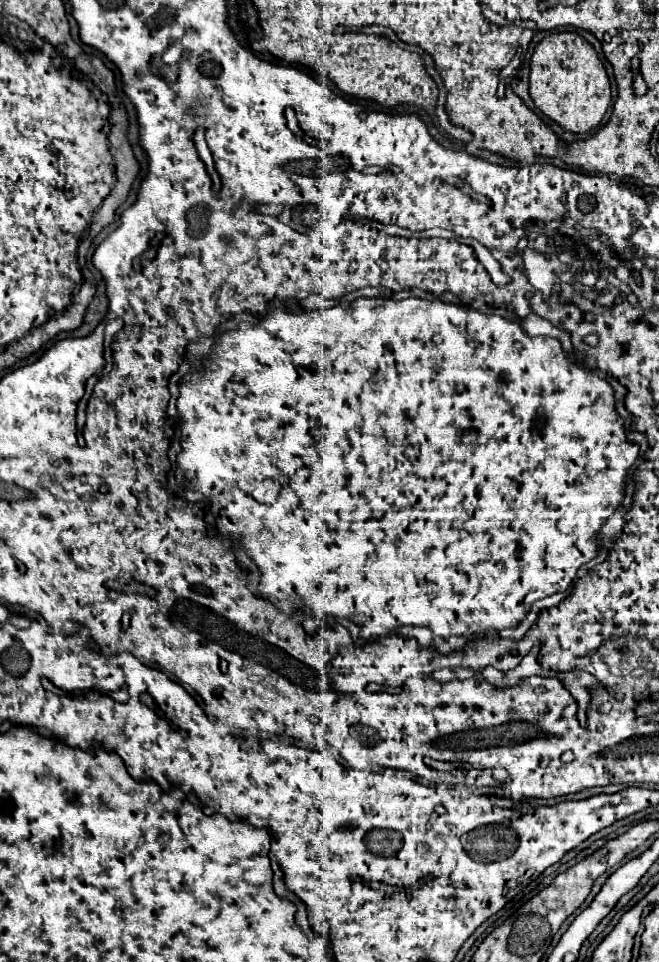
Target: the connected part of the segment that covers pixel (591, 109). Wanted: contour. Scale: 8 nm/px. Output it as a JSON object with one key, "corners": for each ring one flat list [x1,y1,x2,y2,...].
{"corners":[[552,33,544,37,530,63,530,97,534,105,562,129,586,133,602,121,610,105,610,81,594,47,578,33]]}

